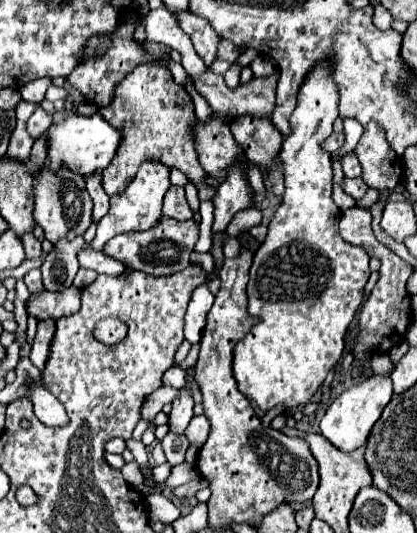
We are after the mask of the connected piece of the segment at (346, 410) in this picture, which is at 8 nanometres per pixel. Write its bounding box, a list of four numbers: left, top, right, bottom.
[321,375,393,451]

